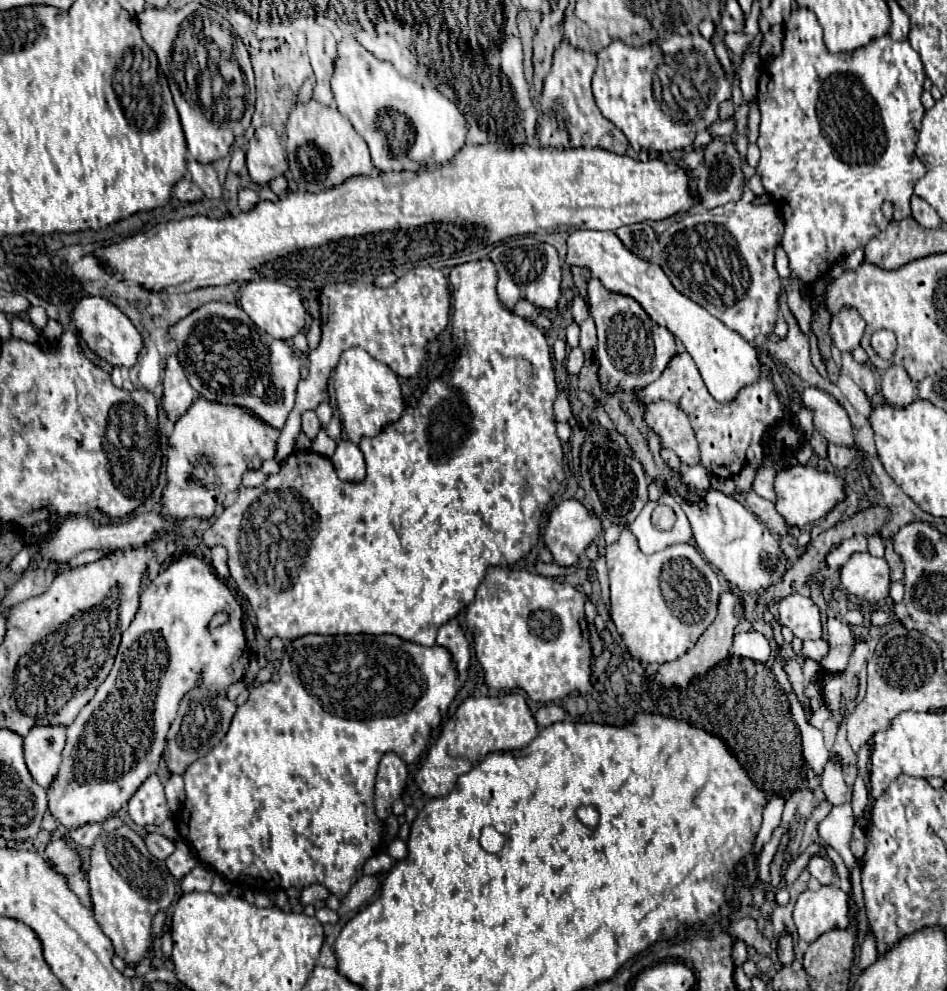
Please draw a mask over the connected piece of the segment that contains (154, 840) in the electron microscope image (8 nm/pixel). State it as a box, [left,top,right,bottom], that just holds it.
[144,833,176,861]

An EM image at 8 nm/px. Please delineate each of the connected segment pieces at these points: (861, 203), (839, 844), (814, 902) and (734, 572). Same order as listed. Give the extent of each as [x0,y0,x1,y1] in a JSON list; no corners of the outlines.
[[756,7,926,283],[818,803,858,869],[794,885,850,943],[682,487,786,591]]

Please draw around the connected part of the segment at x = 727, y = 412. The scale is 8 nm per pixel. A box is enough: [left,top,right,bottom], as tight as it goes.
[636,351,784,479]

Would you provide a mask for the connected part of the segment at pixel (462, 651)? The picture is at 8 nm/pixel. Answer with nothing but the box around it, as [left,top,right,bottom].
[436,619,470,673]

